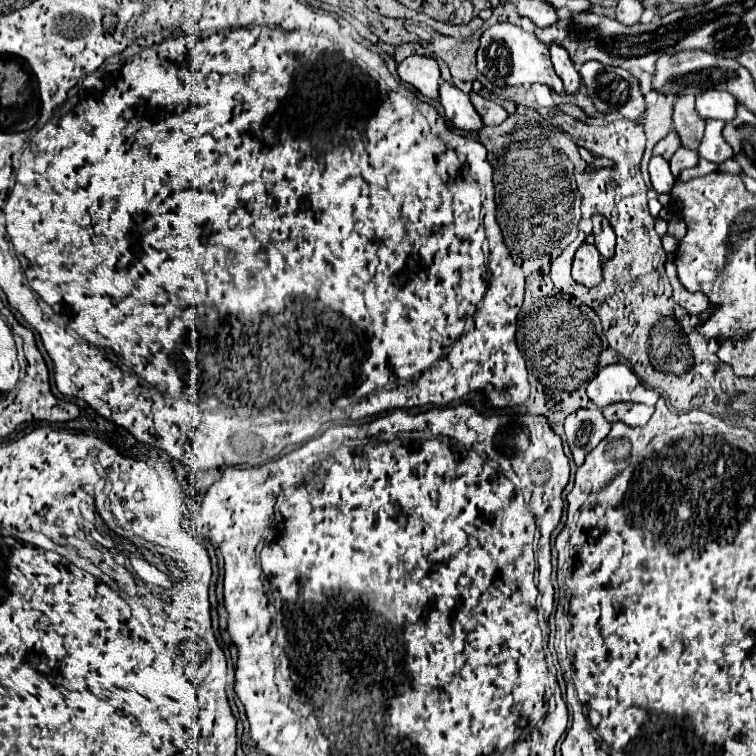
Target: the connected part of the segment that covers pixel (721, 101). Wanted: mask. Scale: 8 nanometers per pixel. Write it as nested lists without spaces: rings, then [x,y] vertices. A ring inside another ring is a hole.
[[[707,90],[697,96],[697,112],[701,118],[731,122],[737,116],[737,98],[725,90]]]

